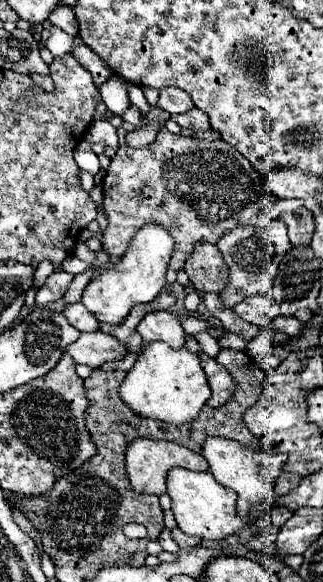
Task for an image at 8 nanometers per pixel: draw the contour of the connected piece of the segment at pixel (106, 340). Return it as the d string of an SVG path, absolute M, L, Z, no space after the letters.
M98 330L98 332L92 332L92 334L82 334L76 340L76 344L68 346L68 354L74 358L76 364L100 368L106 362L122 360L128 354L128 350L114 336Z

